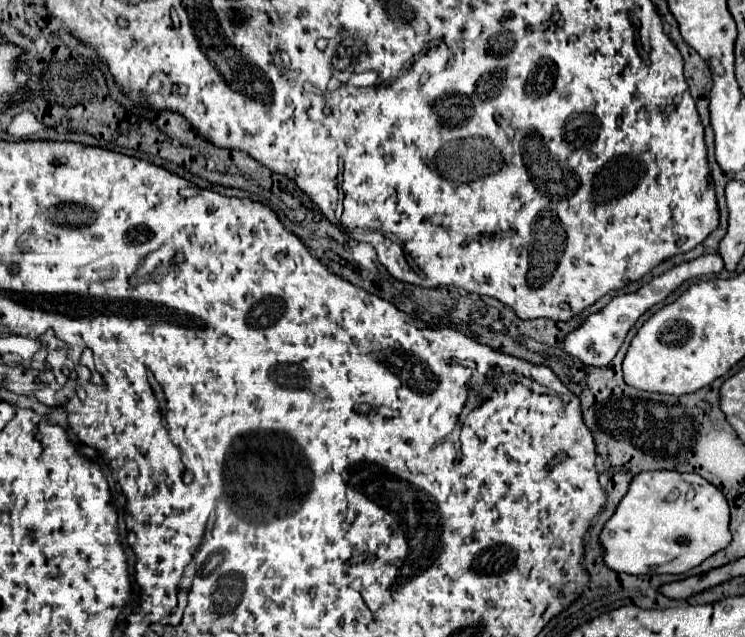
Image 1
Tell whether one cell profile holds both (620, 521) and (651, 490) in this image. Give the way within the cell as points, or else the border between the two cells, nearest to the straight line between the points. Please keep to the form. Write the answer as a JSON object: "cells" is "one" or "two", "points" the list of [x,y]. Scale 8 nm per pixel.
{"cells":"one","points":[[643,513]]}

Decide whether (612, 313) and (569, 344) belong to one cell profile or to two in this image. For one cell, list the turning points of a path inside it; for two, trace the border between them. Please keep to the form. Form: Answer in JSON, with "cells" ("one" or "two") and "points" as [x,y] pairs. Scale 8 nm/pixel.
{"cells":"one","points":[[594,331]]}

